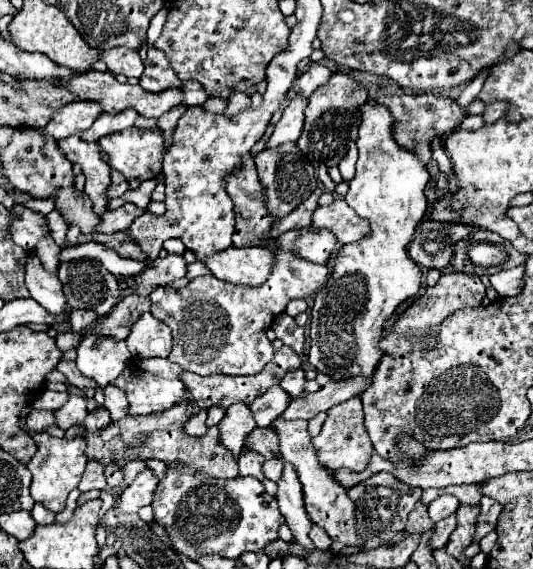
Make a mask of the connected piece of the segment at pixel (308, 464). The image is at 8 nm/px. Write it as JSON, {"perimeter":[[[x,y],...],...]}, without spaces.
{"perimeter":[[[276,418],[272,422],[274,432],[278,434],[280,440],[280,454],[284,460],[294,464],[298,478],[304,486],[304,502],[306,502],[306,512],[312,524],[324,528],[328,536],[336,542],[344,540],[358,540],[356,536],[356,518],[354,518],[354,502],[346,496],[346,488],[336,484],[332,474],[320,466],[316,450],[310,442],[308,436],[308,422],[306,420],[280,420]]]}

